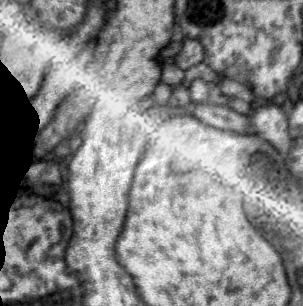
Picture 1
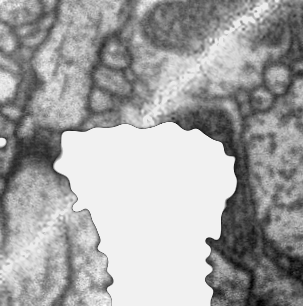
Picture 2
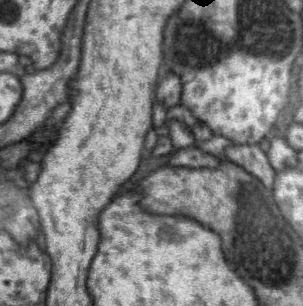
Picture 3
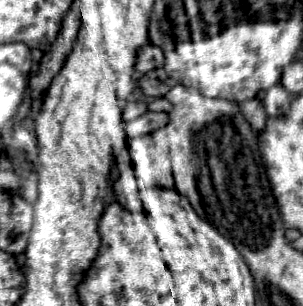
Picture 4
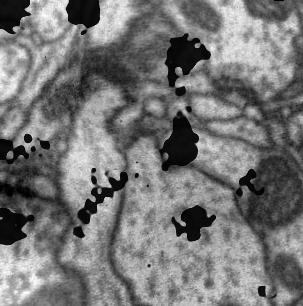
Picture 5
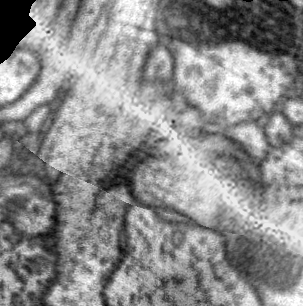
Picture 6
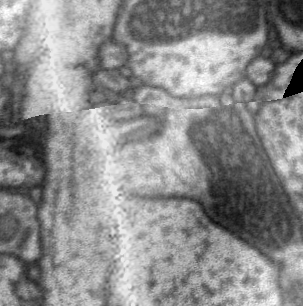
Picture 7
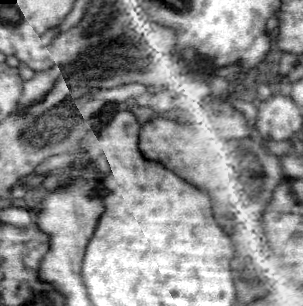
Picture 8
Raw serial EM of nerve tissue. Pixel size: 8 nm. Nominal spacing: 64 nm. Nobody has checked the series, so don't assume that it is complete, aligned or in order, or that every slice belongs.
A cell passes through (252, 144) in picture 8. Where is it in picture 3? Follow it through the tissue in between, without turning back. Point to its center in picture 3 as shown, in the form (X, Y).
(240, 207)

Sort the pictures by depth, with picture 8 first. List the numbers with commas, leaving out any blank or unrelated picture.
8, 5, 1, 3, 6, 4, 7, 2

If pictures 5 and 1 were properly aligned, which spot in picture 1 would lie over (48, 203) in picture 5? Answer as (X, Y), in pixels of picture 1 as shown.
(62, 203)

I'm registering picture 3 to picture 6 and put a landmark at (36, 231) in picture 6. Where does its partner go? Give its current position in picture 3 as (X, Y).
(31, 245)

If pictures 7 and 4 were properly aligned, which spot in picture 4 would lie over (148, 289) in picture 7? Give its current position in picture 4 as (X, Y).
(155, 302)

